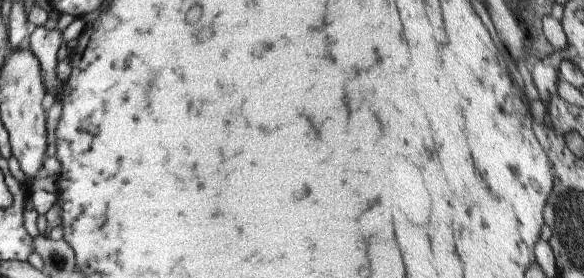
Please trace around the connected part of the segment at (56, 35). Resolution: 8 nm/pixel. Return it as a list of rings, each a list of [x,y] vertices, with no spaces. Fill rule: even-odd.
[[[37,26],[29,41],[30,51],[35,55],[43,72],[44,85],[55,97],[61,92],[61,81],[56,75],[56,65],[59,61],[58,50],[64,44],[62,32],[56,29],[46,29]]]

